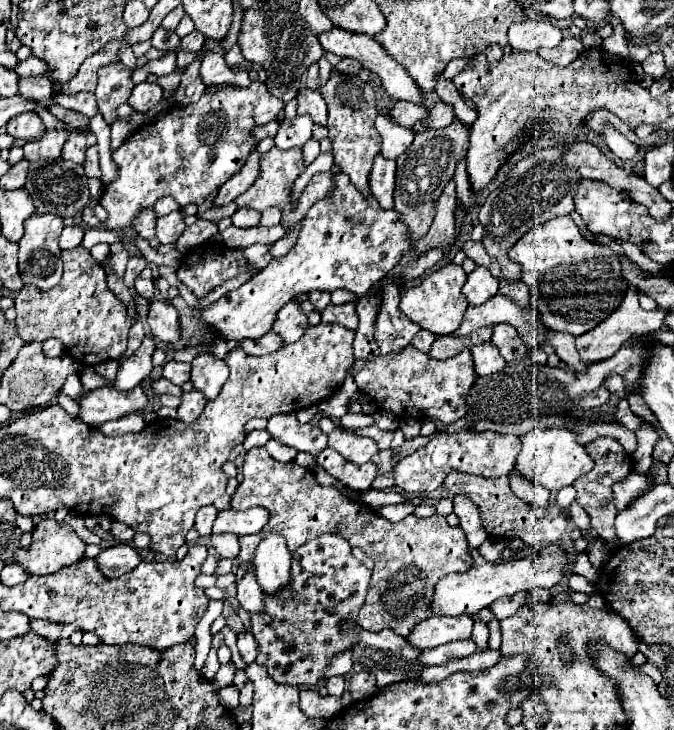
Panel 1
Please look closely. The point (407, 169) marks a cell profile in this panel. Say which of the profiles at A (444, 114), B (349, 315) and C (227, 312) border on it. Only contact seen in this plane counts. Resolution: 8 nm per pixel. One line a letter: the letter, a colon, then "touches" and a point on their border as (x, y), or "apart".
A: touches (435, 129)
B: apart
C: touches (405, 223)

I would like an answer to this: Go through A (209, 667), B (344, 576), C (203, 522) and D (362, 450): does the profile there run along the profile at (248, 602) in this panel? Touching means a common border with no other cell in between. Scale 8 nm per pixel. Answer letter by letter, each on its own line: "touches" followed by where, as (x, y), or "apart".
A: apart
B: touches (263, 606)
C: apart
D: apart

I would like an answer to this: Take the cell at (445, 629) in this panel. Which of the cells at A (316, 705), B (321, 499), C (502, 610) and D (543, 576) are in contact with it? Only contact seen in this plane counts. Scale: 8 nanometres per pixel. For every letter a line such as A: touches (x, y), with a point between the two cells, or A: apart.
A: apart
B: touches (419, 622)
C: apart
D: touches (453, 615)

